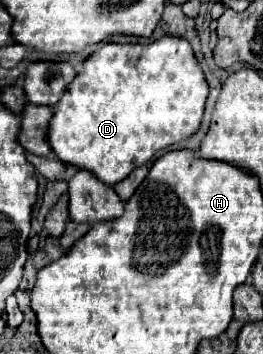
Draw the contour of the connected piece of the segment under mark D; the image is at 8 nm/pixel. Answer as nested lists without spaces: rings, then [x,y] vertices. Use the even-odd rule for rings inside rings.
[[[163,36],[161,40],[155,40],[153,44],[147,44],[147,46],[141,46],[141,44],[105,44],[101,46],[95,54],[91,54],[87,60],[85,60],[85,68],[83,72],[79,72],[75,76],[75,80],[69,84],[69,88],[65,90],[65,94],[61,96],[61,100],[55,104],[53,108],[53,118],[49,120],[49,128],[47,128],[47,142],[53,150],[53,154],[63,162],[63,164],[71,164],[75,168],[83,168],[83,170],[89,170],[93,176],[97,176],[103,184],[107,186],[115,186],[117,182],[125,180],[137,166],[143,166],[147,164],[153,154],[157,150],[163,150],[175,142],[181,142],[185,138],[189,138],[191,134],[195,134],[199,130],[199,124],[201,124],[201,118],[203,118],[203,110],[205,110],[205,100],[207,100],[207,94],[209,94],[209,86],[205,82],[205,74],[199,66],[199,62],[195,60],[195,54],[191,50],[191,44],[187,40],[177,40],[175,36]]]

